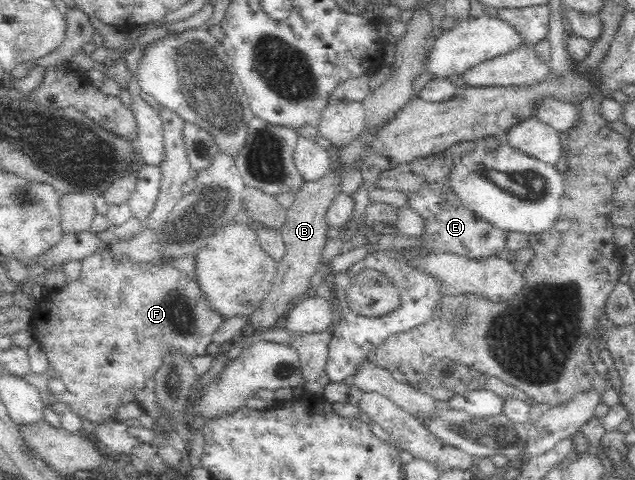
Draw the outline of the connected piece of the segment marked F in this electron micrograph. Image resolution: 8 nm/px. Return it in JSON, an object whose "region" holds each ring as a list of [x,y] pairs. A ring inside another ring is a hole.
{"region":[[[105,249],[84,259],[81,277],[61,288],[49,290],[32,312],[35,313],[33,338],[47,354],[49,367],[42,375],[31,374],[29,383],[39,391],[43,405],[69,403],[73,413],[92,423],[101,419],[117,419],[119,405],[136,402],[136,394],[145,387],[145,379],[165,364],[167,356],[175,354],[190,363],[193,357],[208,355],[209,345],[214,342],[215,333],[226,318],[201,288],[193,253],[142,267],[129,263],[115,265],[105,254]],[[50,379],[62,381],[66,391],[53,393],[47,385]]]}

